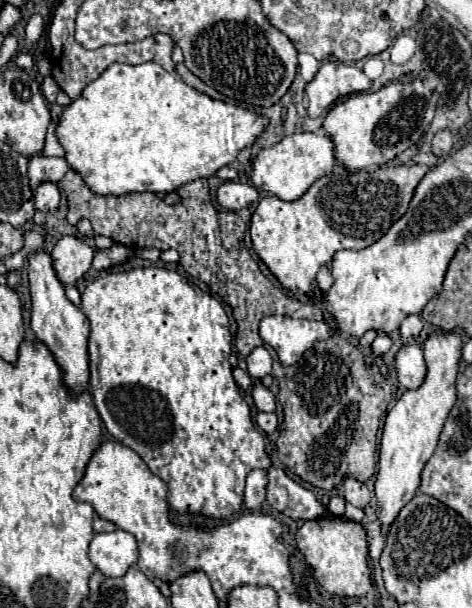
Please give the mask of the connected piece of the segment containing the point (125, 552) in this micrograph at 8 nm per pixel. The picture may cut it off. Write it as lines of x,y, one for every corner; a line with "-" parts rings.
123,529
97,533
89,545
89,559
105,577
121,577
139,559
137,541

